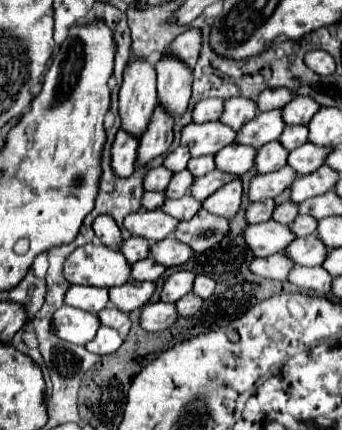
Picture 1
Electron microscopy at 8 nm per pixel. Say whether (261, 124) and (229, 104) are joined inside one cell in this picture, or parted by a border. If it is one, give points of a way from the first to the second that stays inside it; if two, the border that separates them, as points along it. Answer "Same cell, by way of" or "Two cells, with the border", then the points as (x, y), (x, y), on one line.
Two cells, with the border (237, 131), (242, 128), (242, 125), (244, 125), (244, 123), (251, 121), (259, 112)

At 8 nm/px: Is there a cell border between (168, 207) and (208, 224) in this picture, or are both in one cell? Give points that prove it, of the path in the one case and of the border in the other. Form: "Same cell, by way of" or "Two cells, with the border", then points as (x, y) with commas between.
Two cells, with the border (179, 222), (192, 219), (192, 217), (195, 217), (196, 213), (199, 213), (199, 210), (202, 208)

